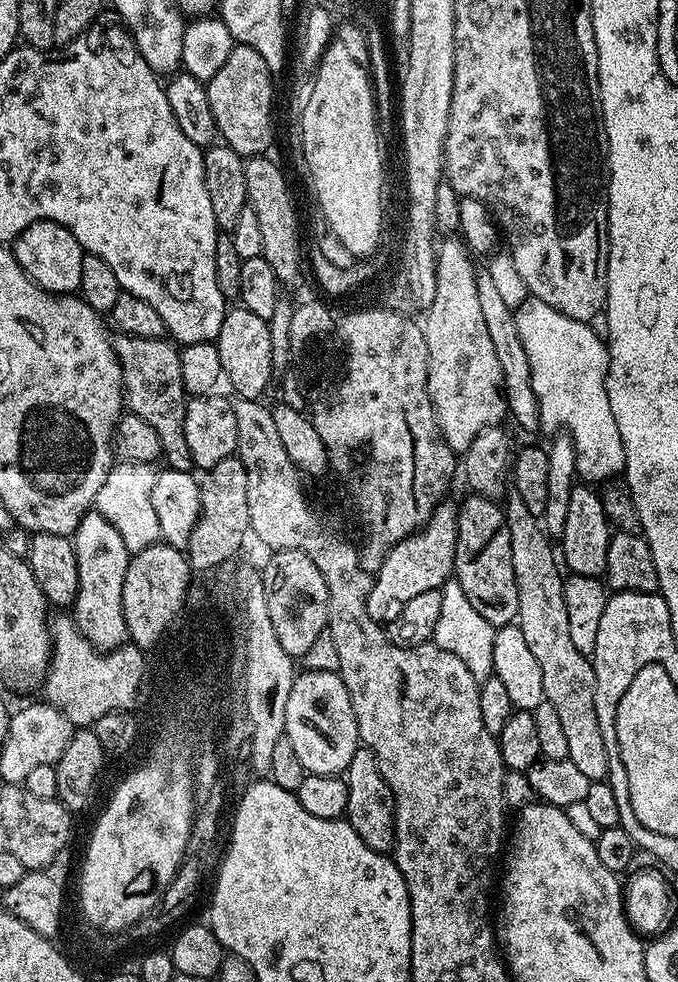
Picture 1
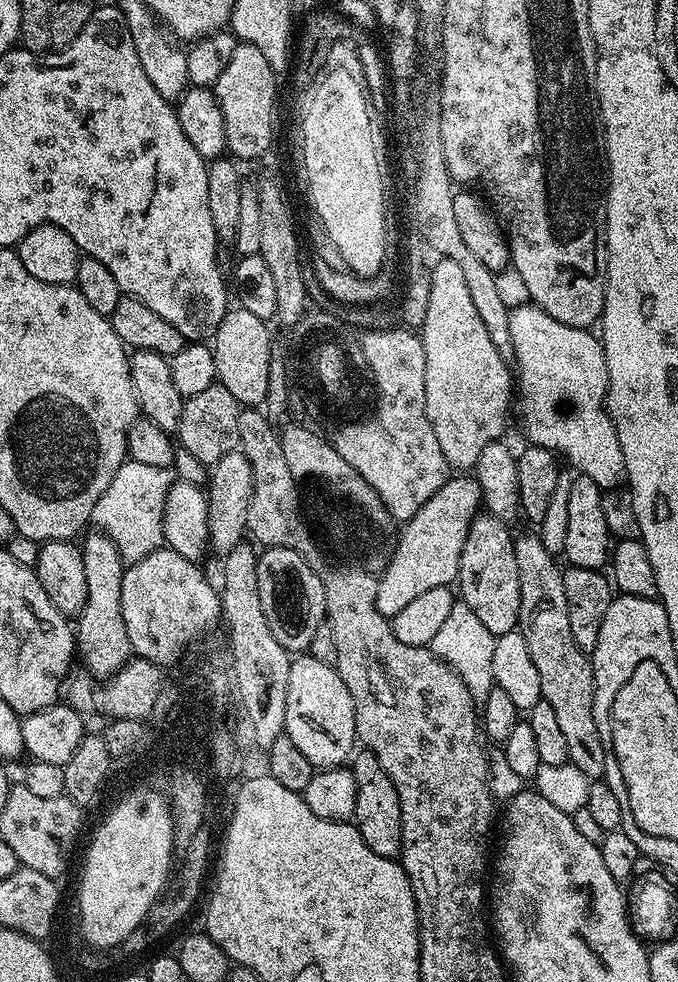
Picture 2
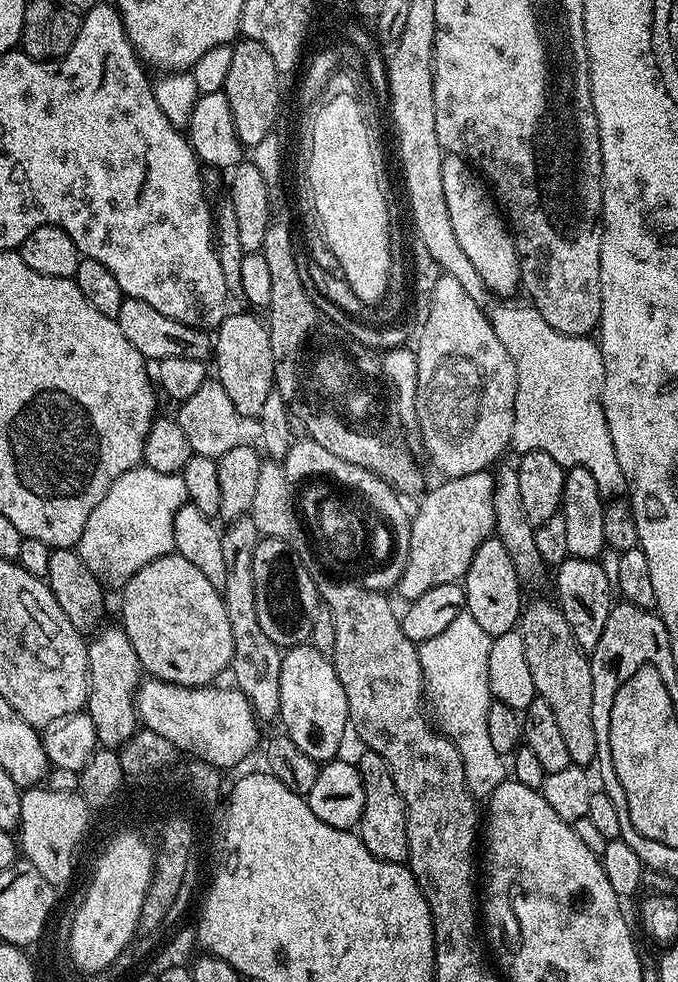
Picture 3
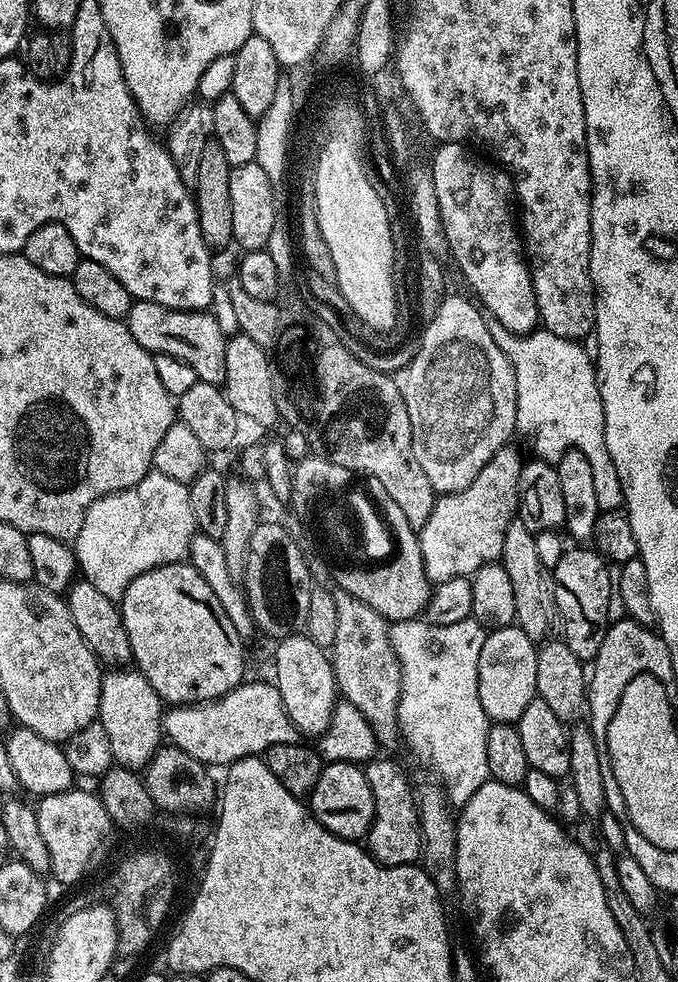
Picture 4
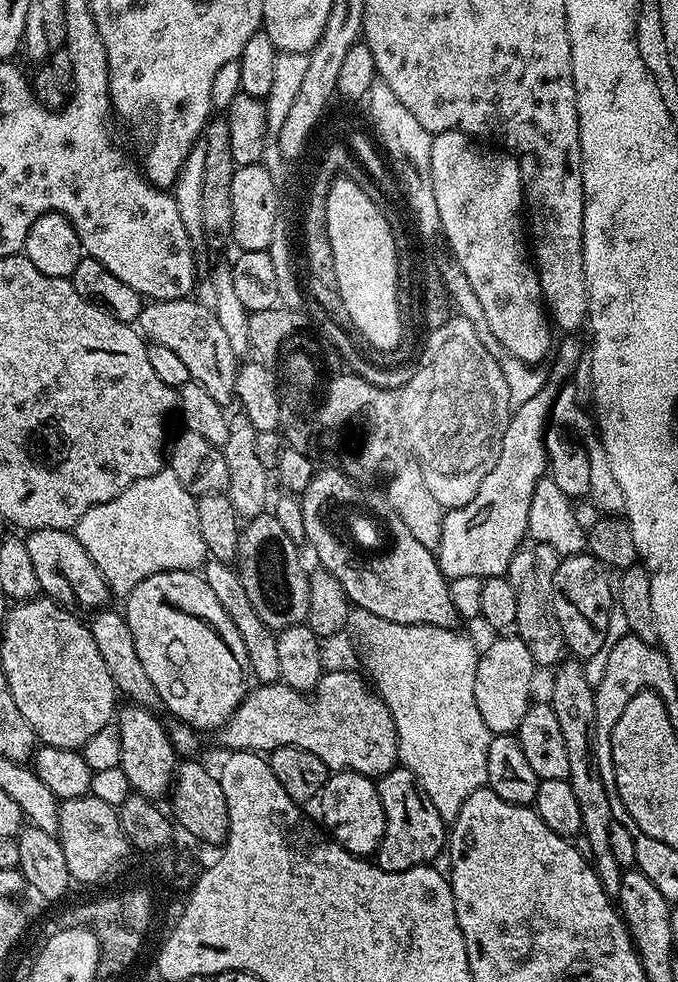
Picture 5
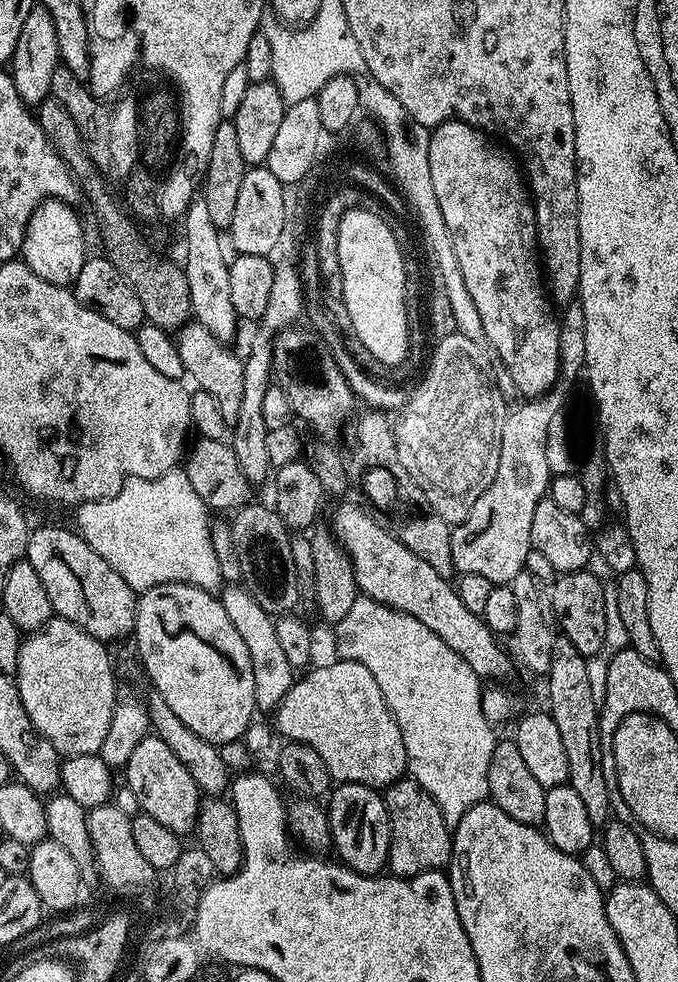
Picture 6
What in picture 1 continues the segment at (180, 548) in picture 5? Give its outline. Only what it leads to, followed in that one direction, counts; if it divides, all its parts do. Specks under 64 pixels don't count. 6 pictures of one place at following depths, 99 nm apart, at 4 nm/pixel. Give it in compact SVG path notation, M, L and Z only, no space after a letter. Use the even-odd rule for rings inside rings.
M116 462L110 474L106 474L106 482L102 482L102 487L98 489L94 511L102 514L102 518L118 530L129 554L146 550L160 540L158 514L154 510L156 473L157 469L151 464Z

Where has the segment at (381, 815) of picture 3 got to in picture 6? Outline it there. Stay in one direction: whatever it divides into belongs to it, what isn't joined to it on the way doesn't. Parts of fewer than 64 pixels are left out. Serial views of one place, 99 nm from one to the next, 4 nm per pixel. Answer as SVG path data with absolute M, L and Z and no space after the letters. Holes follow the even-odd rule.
M411 778L394 782L383 789L382 795L392 827L387 871L394 876L417 876L447 869L452 860L453 829L444 820L438 802Z

